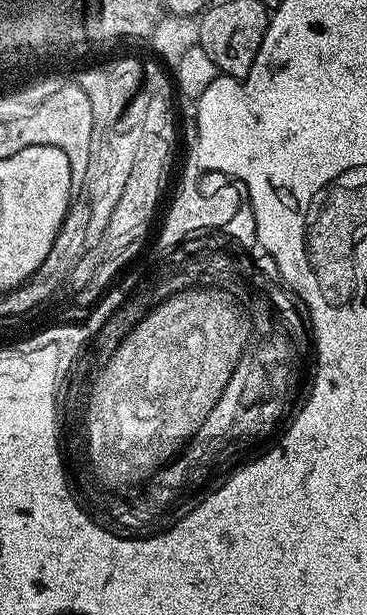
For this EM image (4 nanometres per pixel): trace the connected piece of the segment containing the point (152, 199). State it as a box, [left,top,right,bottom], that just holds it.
[105,58,179,248]

